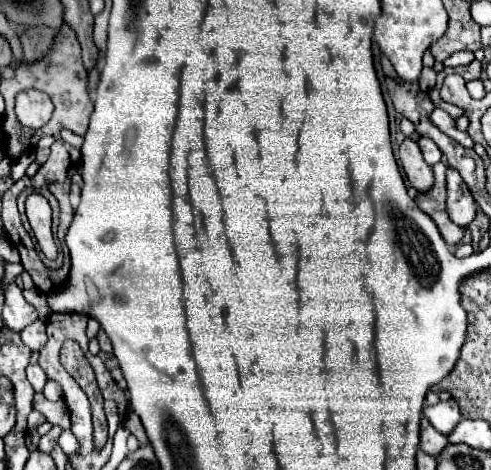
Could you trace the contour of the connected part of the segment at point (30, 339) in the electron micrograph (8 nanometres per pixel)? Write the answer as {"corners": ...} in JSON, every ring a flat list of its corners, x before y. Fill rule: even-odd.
{"corners":[[34,321,32,325,28,325,22,331,22,341,24,345,28,345,32,351,40,351,46,345,46,323,44,321]]}

